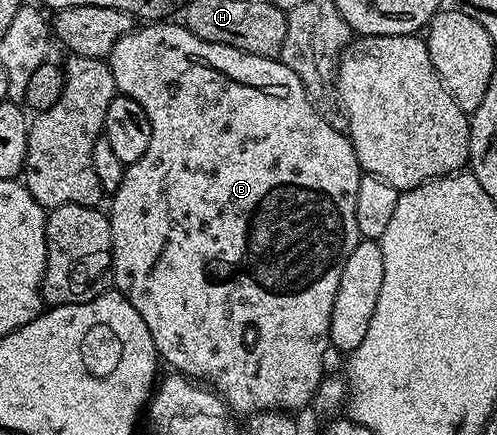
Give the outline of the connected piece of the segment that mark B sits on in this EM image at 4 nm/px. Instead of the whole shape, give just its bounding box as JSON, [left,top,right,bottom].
[107,20,363,416]

